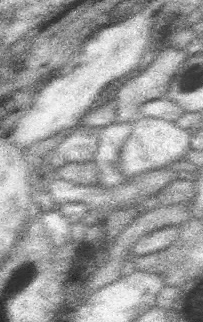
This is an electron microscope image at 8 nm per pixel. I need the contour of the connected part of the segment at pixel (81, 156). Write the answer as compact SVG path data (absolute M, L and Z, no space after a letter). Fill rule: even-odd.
M79 126L71 136L67 136L59 148L57 154L65 158L65 162L89 162L95 156L95 150L99 146L99 128L87 128Z

